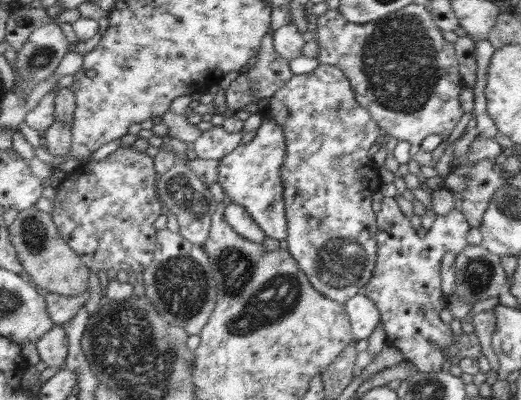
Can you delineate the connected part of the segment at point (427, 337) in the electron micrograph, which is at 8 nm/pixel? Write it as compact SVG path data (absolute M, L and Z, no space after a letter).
M383 197L381 211L376 214L378 233L377 261L373 277L362 294L369 297L379 310L380 321L386 335L386 345L396 347L409 365L415 365L423 373L441 372L446 355L453 353L453 332L444 323L439 313L447 307L447 296L442 291L439 271L445 253L461 255L469 244L467 234L471 225L466 216L453 209L446 216L437 216L437 221L425 237L419 237L410 219L400 211L392 197Z

